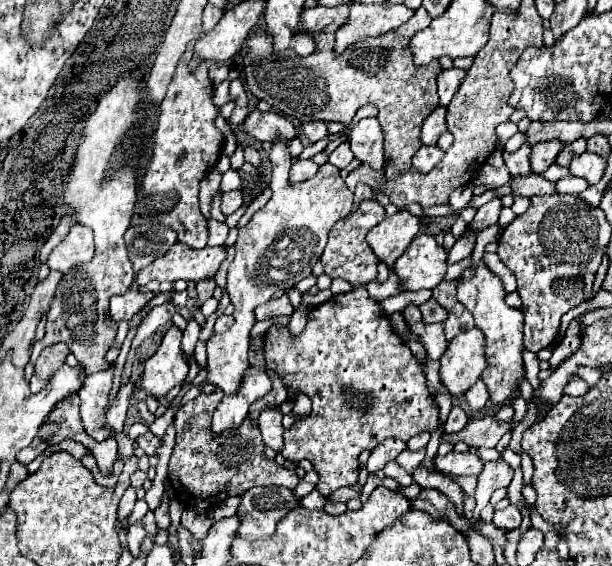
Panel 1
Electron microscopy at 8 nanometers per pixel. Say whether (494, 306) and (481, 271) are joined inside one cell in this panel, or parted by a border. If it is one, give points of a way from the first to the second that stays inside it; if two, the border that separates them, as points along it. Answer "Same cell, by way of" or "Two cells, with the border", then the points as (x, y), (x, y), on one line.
Same cell, by way of (488, 279)

